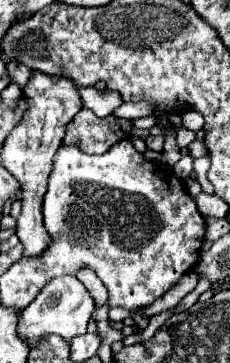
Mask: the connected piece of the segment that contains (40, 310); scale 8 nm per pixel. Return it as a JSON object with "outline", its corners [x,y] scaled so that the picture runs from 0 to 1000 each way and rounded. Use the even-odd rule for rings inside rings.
{"outline":[[[261,760],[243,771],[217,771],[174,799],[157,826],[122,848],[104,848],[104,860],[87,871],[78,915],[122,948],[174,942],[183,926],[200,926],[200,920],[252,920],[278,937],[313,937],[322,926],[348,926],[374,915],[409,843],[417,837],[409,837],[391,804],[365,793],[365,782],[330,760]]]}

